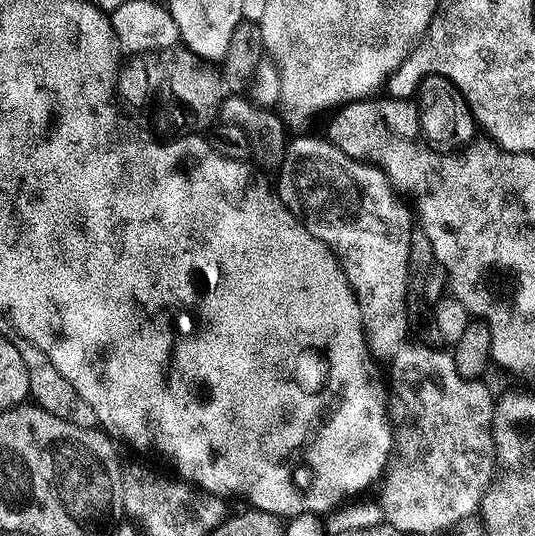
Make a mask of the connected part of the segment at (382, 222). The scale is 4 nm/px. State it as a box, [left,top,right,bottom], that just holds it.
[275,136,415,355]

